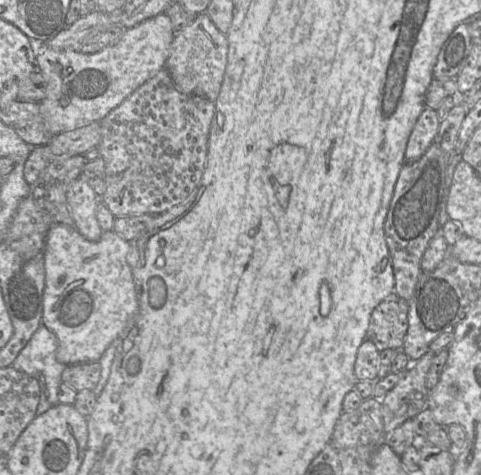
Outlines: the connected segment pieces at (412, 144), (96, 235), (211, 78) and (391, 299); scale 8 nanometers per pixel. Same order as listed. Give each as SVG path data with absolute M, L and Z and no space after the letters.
M425 108L410 134L405 151L405 161L415 162L422 157L429 146L434 142L440 125L437 112Z
M79 177L68 189L67 202L74 227L90 241L98 241L104 233L97 219L99 201L100 197L85 178Z
M201 13L181 31L175 33L165 68L182 93L215 101L220 93L227 57L227 36L219 31L206 13Z
M395 292L386 297L375 307L371 314L367 330L367 339L372 341L379 352L385 349L402 350L404 339L408 330L408 302Z

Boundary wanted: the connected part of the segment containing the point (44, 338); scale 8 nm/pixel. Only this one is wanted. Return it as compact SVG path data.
M42 324L11 365L38 380L40 400L37 415L59 403L58 392L62 383L62 372L67 365L58 361L57 349L56 335Z

